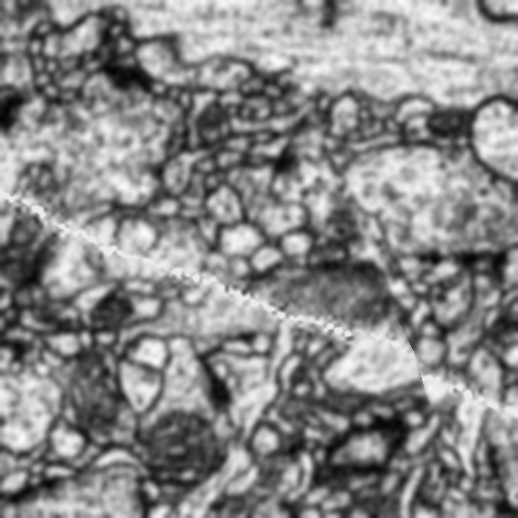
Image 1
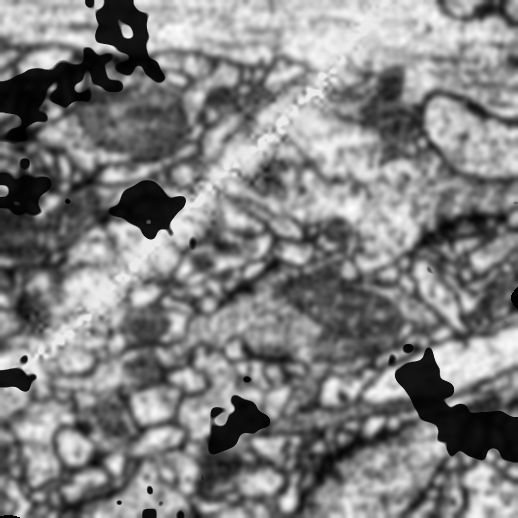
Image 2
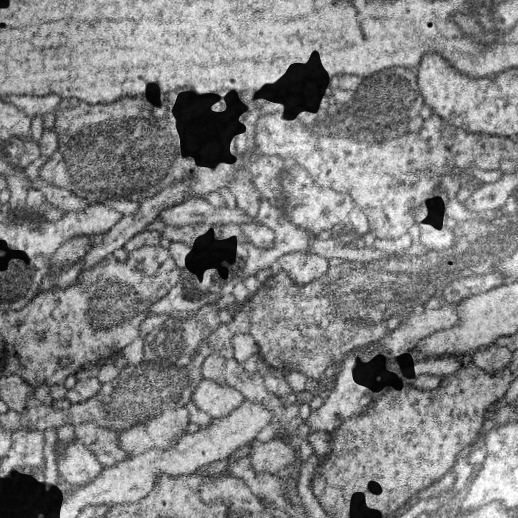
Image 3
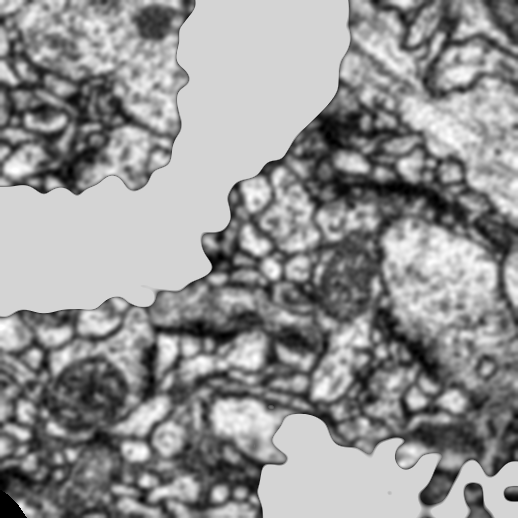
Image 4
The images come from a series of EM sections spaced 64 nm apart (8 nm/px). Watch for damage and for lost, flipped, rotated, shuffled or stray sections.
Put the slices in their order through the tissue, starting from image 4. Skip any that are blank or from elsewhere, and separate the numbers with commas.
4, 1, 2, 3

